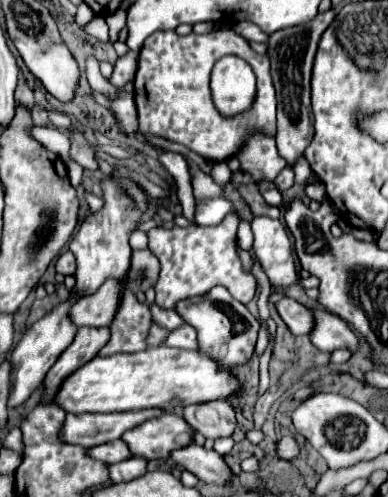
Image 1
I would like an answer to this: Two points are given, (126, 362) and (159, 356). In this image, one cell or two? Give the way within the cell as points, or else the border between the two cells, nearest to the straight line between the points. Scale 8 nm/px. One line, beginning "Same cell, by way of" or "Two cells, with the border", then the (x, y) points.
Same cell, by way of (147, 359)

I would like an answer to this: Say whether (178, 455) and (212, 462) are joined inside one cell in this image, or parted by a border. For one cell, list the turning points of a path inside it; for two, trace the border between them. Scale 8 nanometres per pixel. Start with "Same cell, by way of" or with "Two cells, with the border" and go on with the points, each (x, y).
Same cell, by way of (195, 454)

